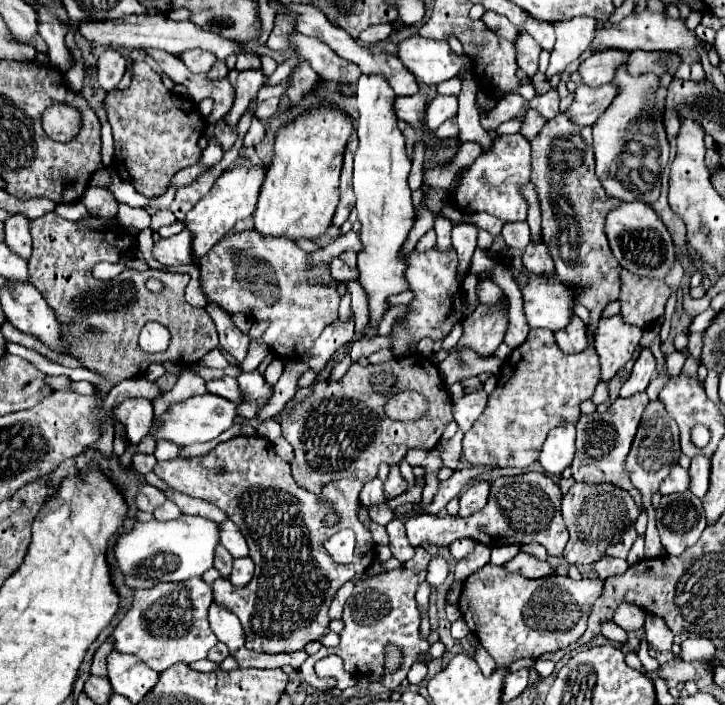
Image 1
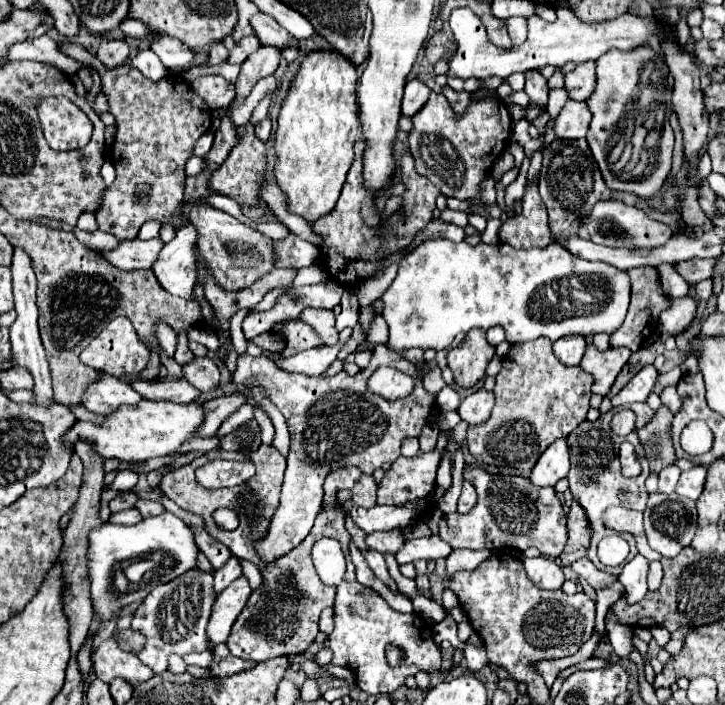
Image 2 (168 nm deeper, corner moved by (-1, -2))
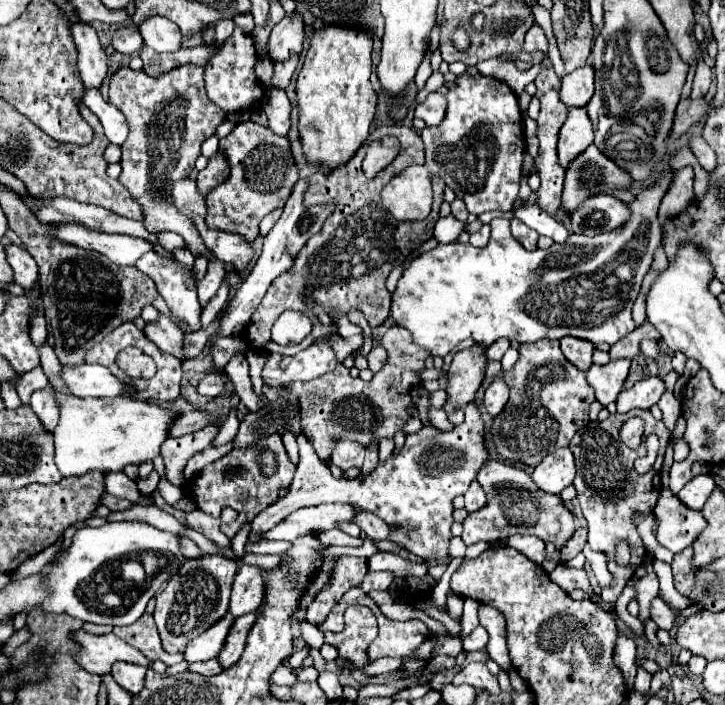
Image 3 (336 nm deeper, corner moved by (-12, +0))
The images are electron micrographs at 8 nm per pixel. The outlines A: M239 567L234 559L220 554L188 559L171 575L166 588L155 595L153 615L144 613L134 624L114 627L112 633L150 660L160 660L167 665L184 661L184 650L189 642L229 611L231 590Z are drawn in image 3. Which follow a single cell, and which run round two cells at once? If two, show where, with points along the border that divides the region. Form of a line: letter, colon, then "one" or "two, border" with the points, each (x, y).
A: two, border (153, 615), (152, 619), (163, 649), (170, 653), (183, 653)

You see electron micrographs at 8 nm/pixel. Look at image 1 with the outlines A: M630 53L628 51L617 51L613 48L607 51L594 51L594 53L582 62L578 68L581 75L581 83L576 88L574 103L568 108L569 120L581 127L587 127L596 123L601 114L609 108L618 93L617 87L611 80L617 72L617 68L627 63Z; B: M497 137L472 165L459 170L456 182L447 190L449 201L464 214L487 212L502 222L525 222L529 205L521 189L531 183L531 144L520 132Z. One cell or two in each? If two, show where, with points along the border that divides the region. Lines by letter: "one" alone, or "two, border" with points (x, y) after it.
A: two, border (610, 82), (607, 81), (598, 86), (589, 86), (586, 83), (581, 83)
B: one

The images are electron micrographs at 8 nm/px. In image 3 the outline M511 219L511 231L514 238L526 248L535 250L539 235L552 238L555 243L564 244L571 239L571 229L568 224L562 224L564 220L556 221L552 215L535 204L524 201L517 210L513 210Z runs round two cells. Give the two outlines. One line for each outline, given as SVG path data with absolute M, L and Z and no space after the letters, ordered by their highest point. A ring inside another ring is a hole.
M524 201L517 210L513 210L513 218L521 220L526 226L536 230L538 235L544 235L552 238L555 243L564 244L571 239L571 229L568 224L562 224L564 220L556 221L552 215L535 204L529 204Z
M516 218L511 219L511 231L514 238L526 248L526 250L535 250L537 247L537 240L539 238L538 232L532 230Z

